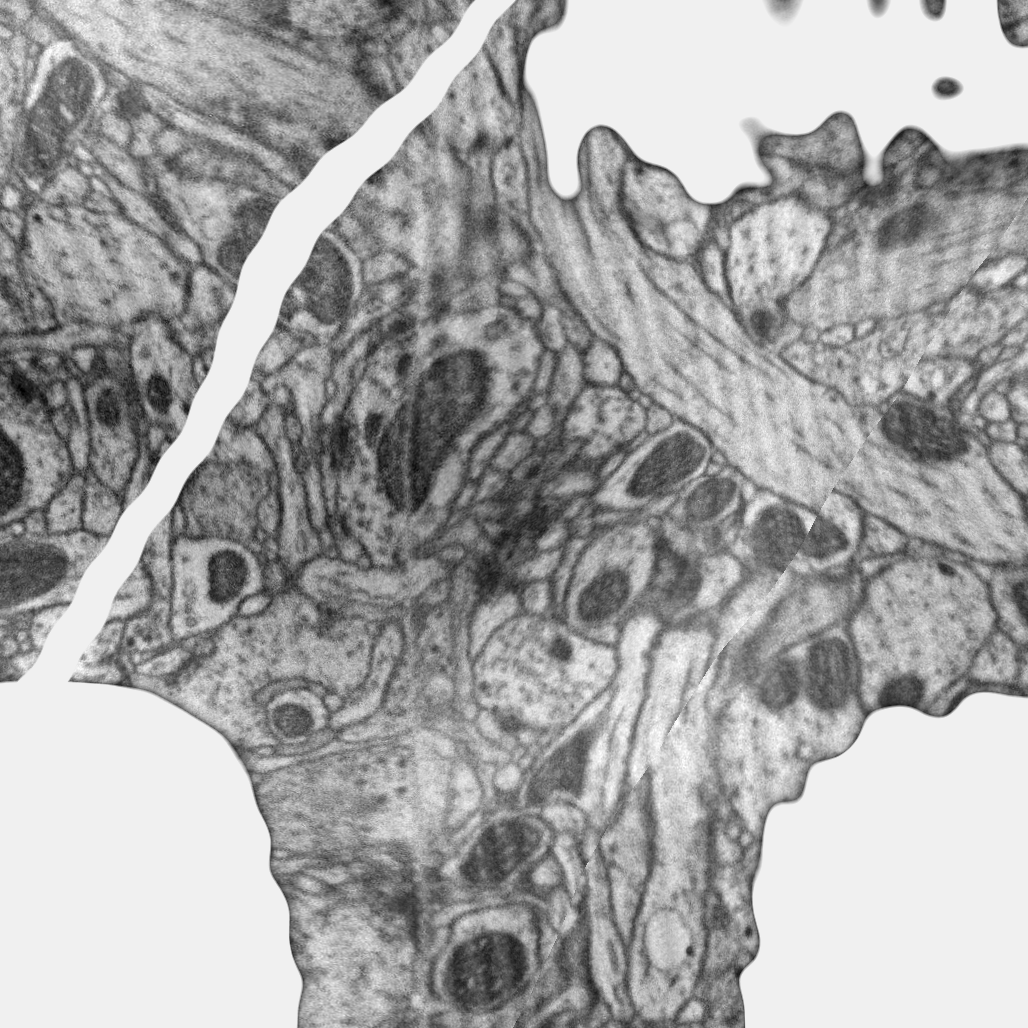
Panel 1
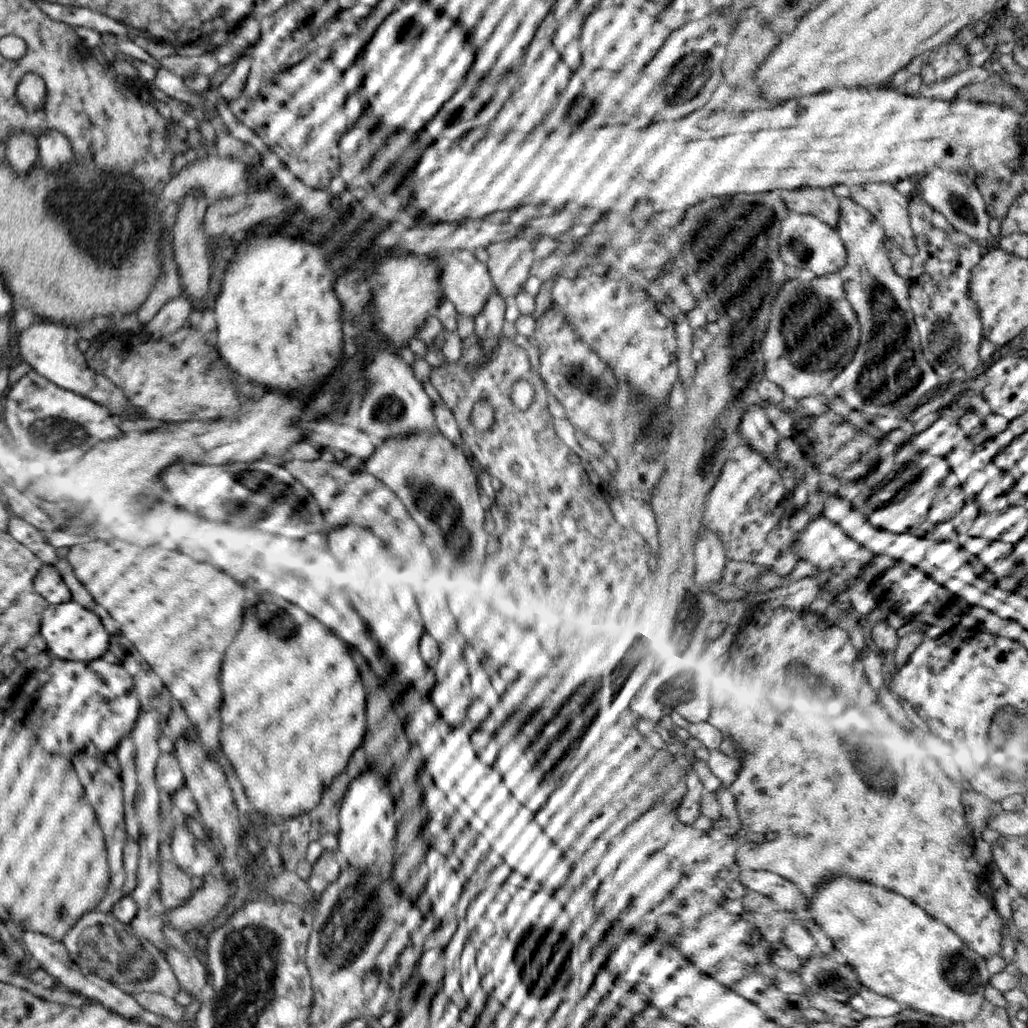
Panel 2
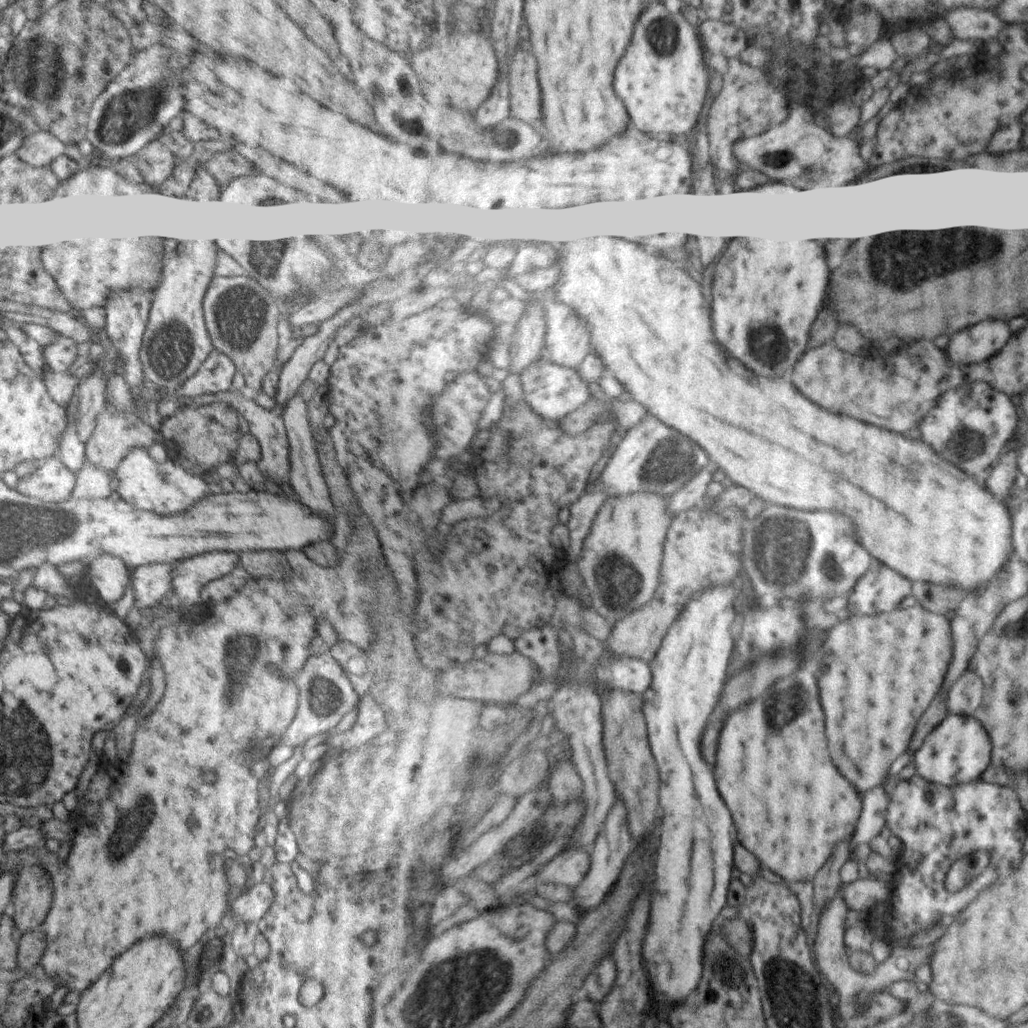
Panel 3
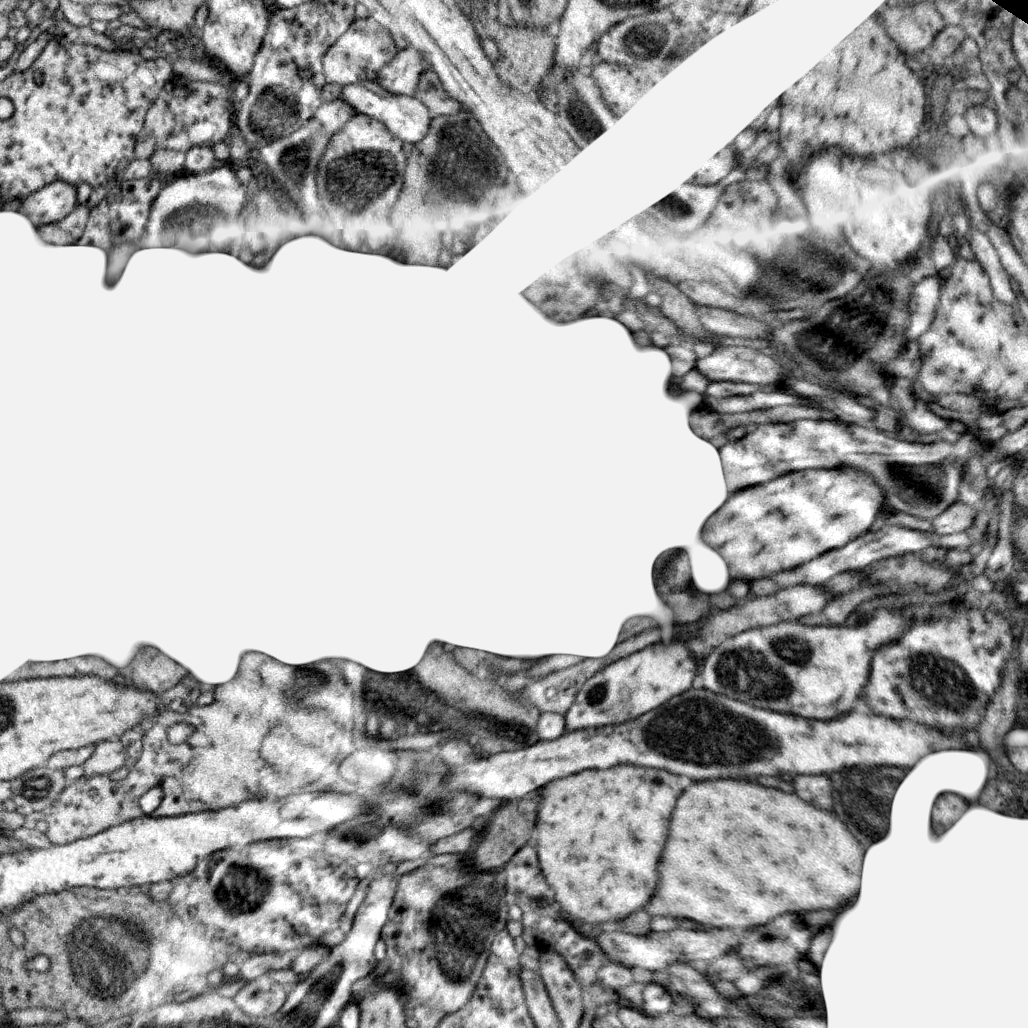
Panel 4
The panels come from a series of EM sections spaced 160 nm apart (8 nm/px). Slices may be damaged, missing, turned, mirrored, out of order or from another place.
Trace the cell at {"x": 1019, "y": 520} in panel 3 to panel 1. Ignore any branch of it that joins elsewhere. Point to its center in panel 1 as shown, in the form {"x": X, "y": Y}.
{"x": 1010, "y": 459}

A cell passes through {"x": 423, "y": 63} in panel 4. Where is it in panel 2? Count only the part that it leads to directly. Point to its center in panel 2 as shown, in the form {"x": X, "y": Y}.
{"x": 892, "y": 373}

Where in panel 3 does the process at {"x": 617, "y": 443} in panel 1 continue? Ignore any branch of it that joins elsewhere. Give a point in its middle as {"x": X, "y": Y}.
{"x": 555, "y": 389}

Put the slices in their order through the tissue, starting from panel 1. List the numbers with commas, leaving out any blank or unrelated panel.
1, 3, 2, 4

